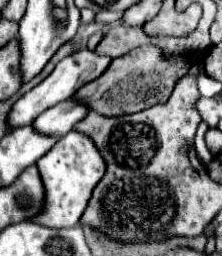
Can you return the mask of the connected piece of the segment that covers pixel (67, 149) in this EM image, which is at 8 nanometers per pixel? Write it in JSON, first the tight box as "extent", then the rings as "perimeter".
{"extent":[29,131,105,229],"perimeter":[[[69,131],[63,139],[55,143],[55,147],[49,153],[45,153],[37,161],[37,169],[45,187],[45,203],[35,217],[29,217],[29,221],[51,229],[75,227],[87,207],[93,187],[105,173],[105,161],[97,153],[97,147],[83,133]]]}

